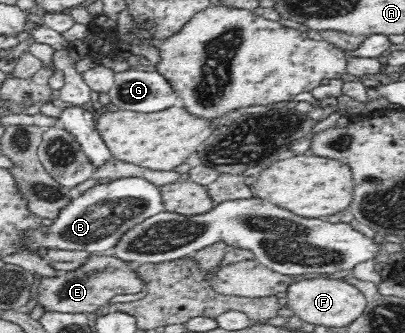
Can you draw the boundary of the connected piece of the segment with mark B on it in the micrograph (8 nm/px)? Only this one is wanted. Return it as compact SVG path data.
M123 177L105 184L95 184L86 190L84 195L71 198L69 203L59 210L51 225L23 230L18 251L37 253L41 249L64 249L103 254L113 249L129 229L161 212L165 212L165 208L159 187L145 179Z

